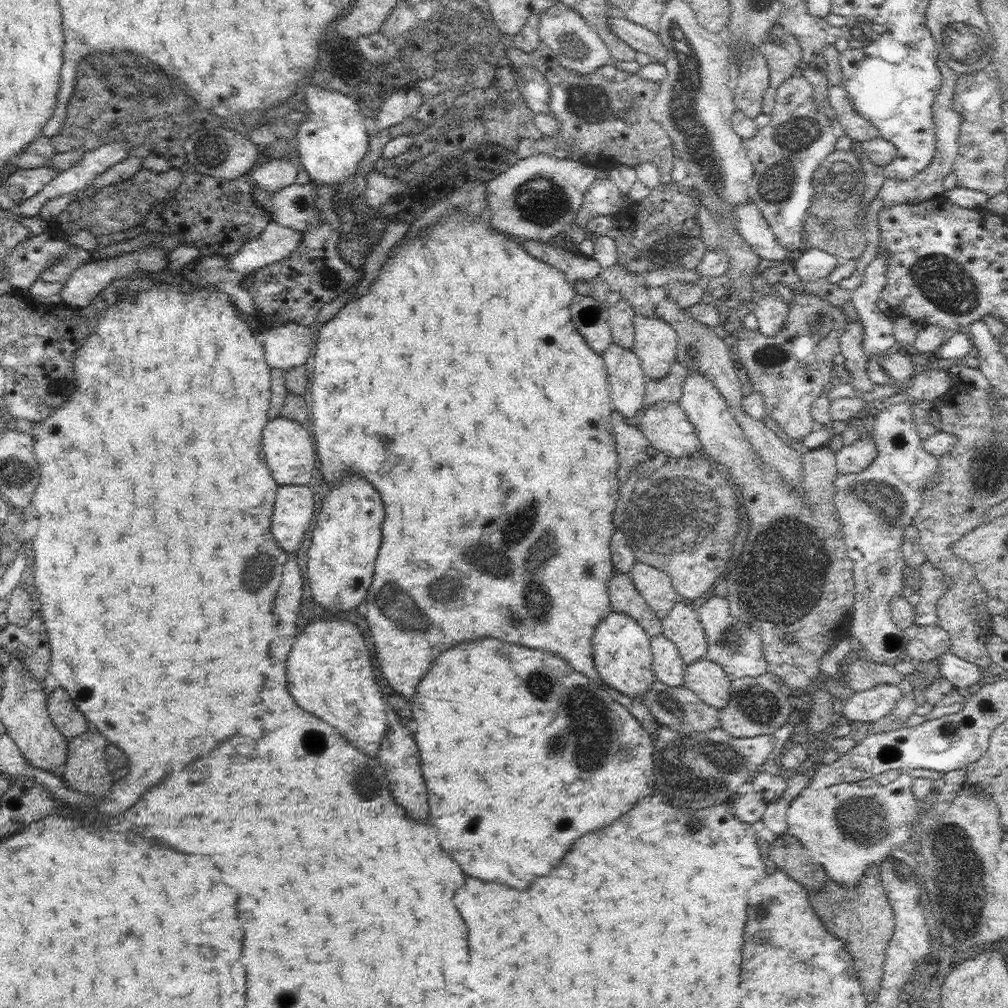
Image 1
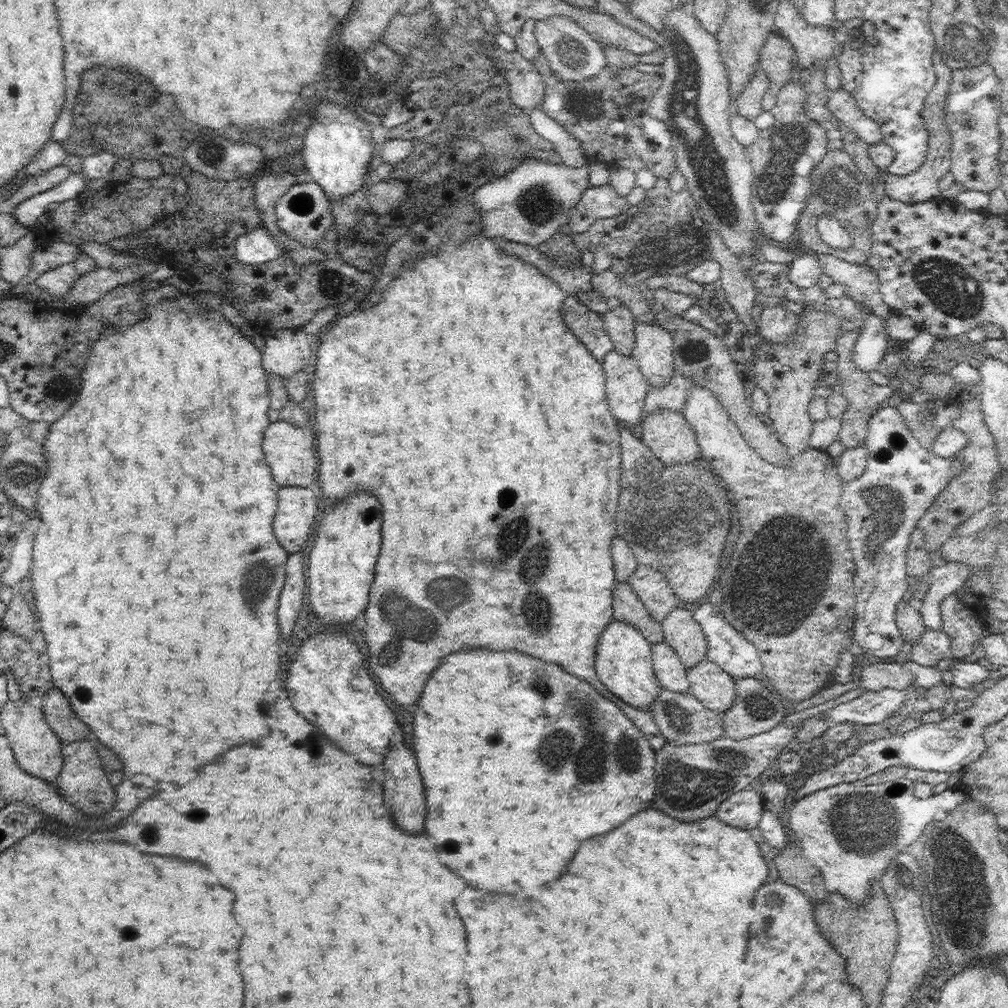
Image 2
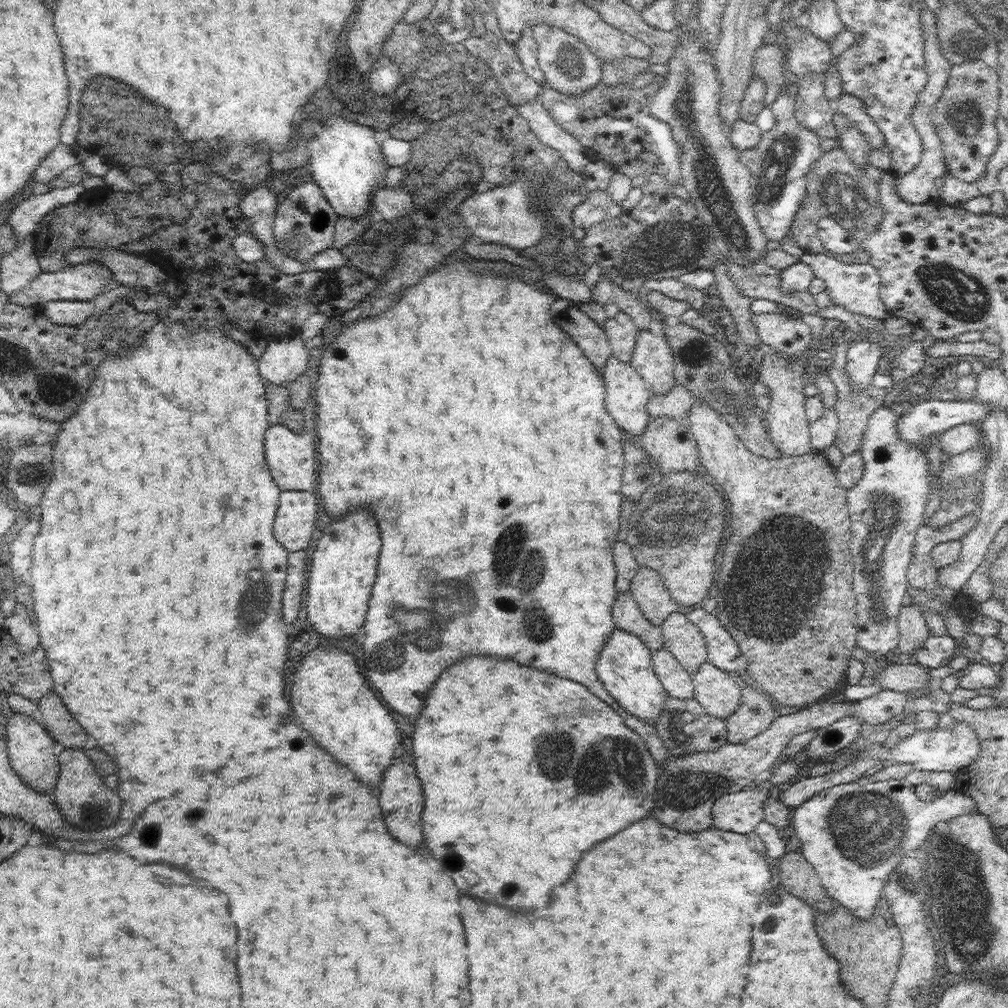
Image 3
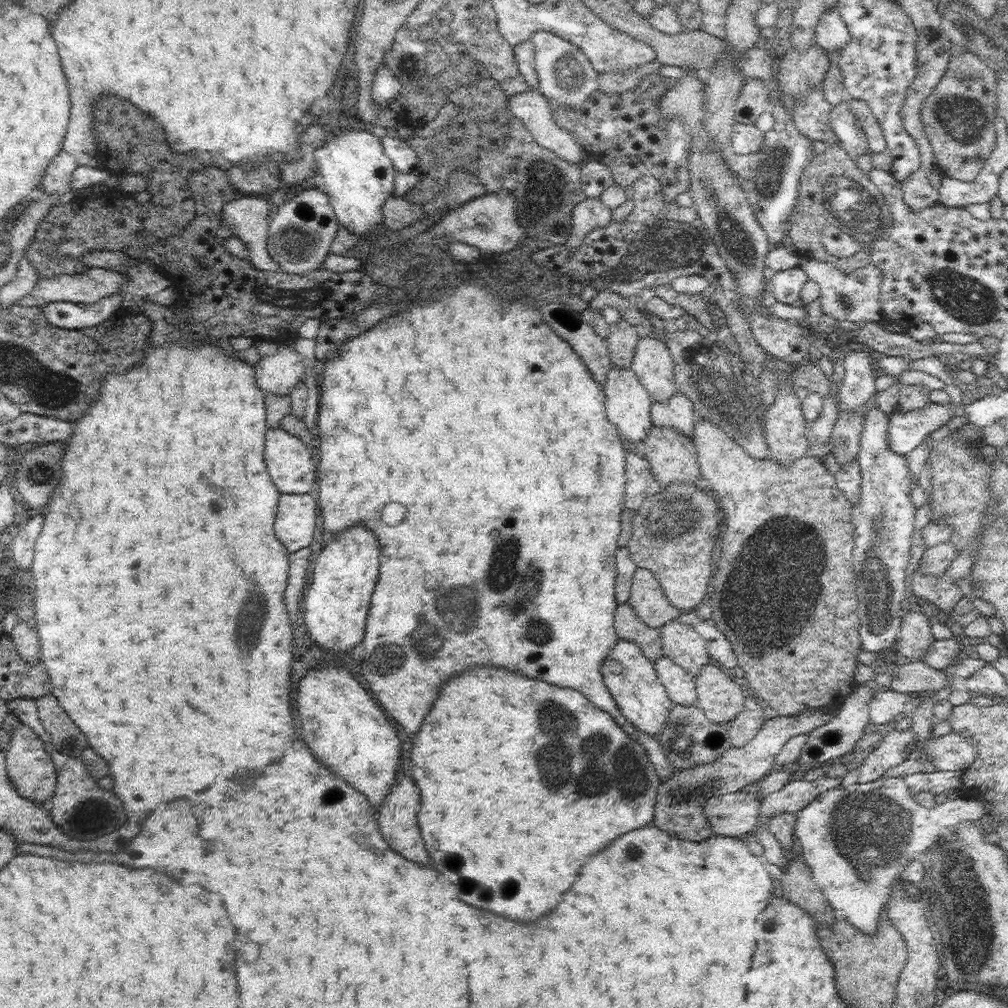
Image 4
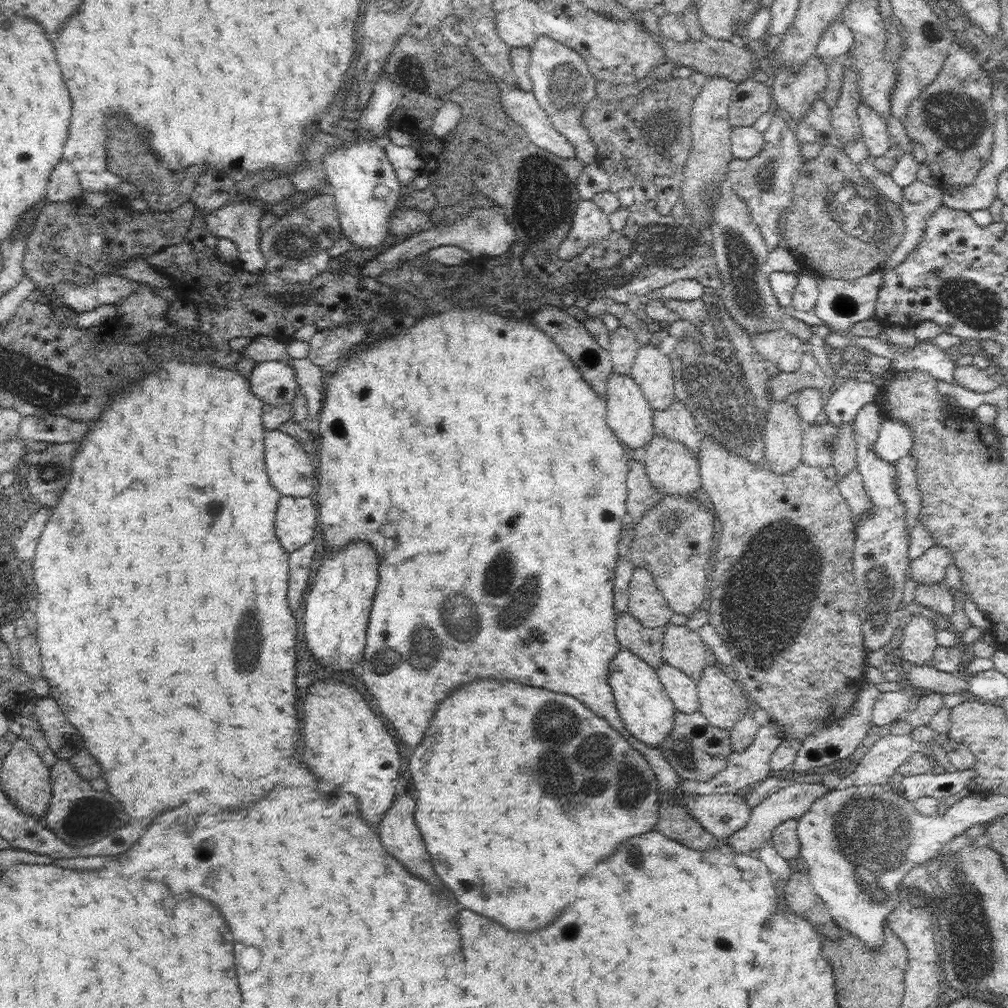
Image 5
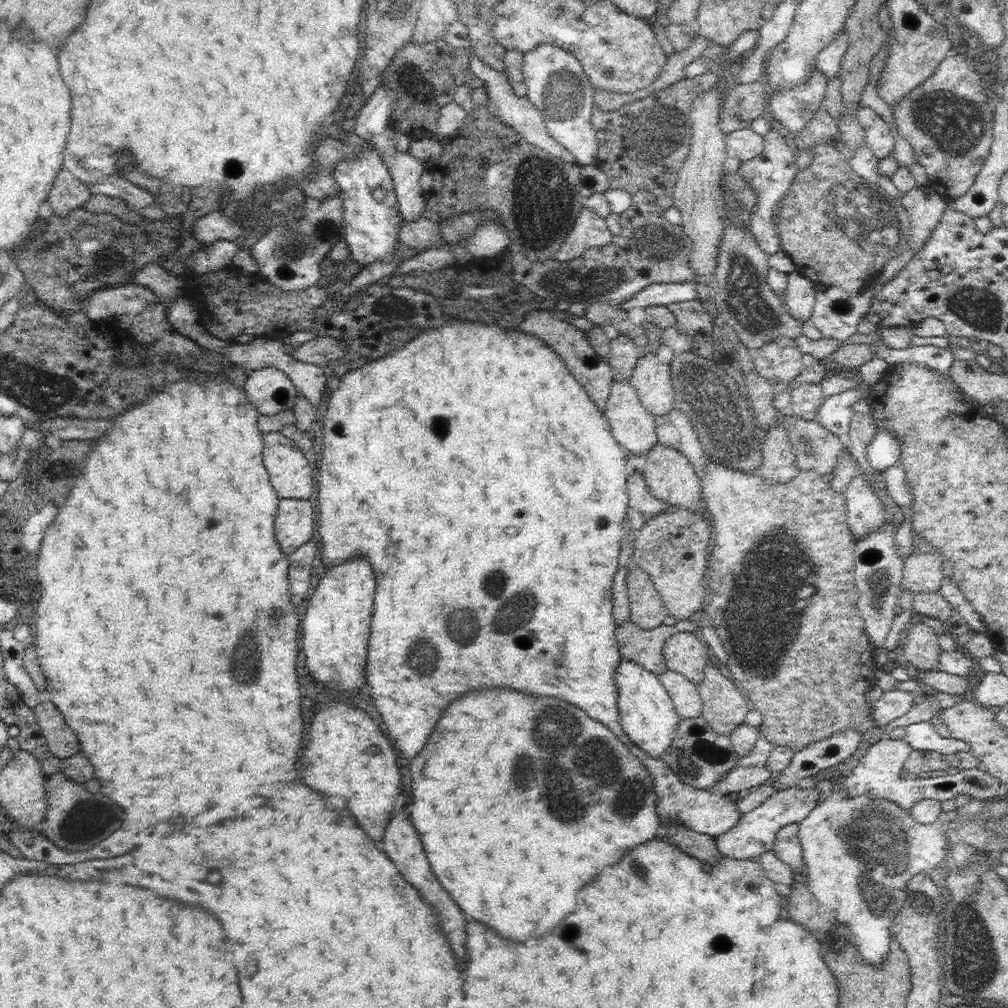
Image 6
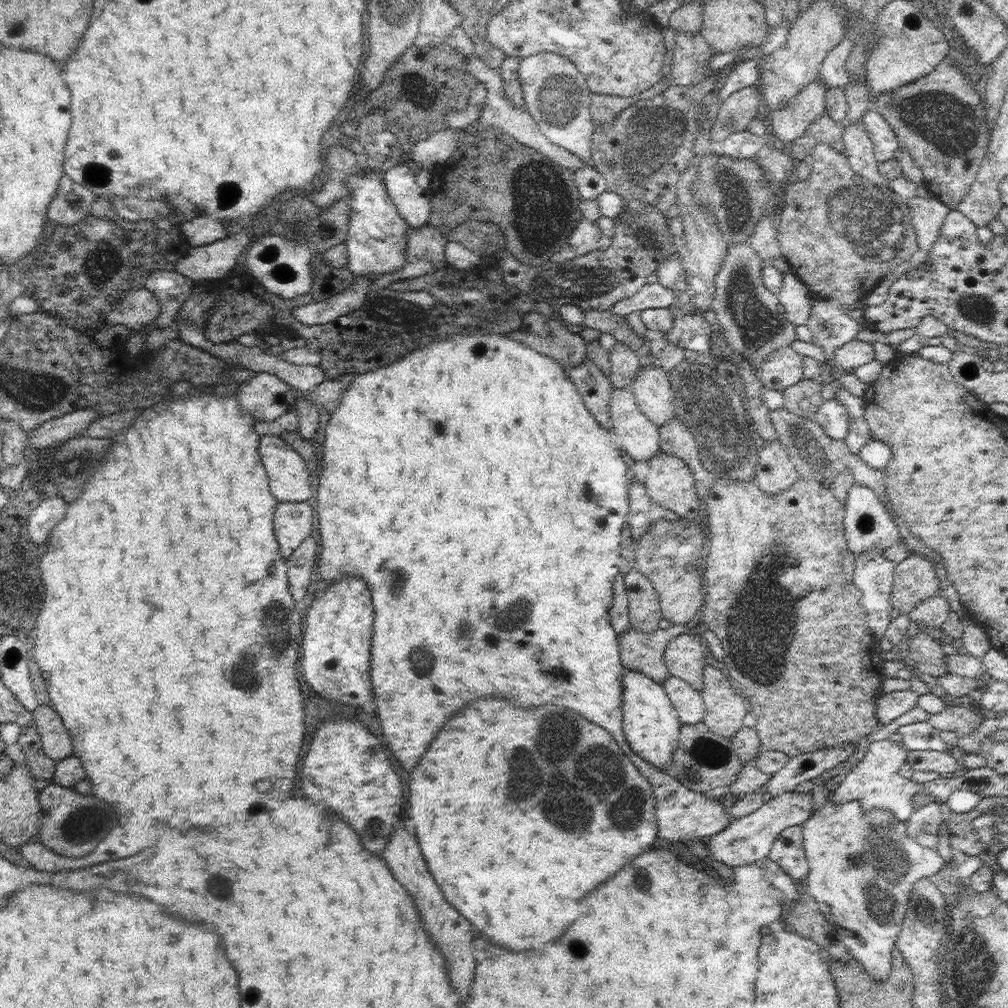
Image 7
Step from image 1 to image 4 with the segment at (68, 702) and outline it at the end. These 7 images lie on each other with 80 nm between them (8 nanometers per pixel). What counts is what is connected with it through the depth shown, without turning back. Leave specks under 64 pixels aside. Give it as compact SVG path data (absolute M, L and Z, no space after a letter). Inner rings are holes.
M51 692L35 699L40 721L55 749L68 756L81 756L82 750L88 746L86 735L67 715L63 706Z

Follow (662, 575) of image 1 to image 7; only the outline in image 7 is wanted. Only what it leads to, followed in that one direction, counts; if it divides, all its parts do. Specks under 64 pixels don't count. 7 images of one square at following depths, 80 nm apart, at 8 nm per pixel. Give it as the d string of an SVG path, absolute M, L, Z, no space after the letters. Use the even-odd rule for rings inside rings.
M636 568L624 575L629 600L629 623L642 632L654 632L663 618L656 589Z

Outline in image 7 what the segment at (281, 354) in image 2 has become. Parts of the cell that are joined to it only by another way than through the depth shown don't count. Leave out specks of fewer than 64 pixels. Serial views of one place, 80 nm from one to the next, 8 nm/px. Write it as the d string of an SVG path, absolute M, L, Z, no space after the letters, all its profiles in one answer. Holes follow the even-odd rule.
M255 372L250 380L239 384L236 393L242 412L251 414L256 421L276 420L279 416L293 411L296 402L296 396L289 385L271 372Z

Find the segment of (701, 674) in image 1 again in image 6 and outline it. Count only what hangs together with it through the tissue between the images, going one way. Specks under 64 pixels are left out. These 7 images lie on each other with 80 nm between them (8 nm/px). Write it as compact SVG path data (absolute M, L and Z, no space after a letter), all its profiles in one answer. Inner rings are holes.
M708 664L704 668L704 679L697 688L703 702L701 716L716 732L729 735L736 727L744 723L751 709L751 703L732 677L725 675L722 670Z

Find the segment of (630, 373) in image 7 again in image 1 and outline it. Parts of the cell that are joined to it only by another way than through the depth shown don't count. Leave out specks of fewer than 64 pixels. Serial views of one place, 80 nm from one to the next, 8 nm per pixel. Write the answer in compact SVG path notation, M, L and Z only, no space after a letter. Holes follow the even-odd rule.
M625 297L609 307L608 325L611 329L611 337L613 342L622 348L633 349L635 342L634 316L633 305Z

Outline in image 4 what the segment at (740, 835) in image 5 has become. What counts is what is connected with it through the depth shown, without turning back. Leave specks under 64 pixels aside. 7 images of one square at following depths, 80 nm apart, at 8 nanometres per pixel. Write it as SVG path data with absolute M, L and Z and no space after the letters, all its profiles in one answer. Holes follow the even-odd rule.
M822 775L816 780L790 780L784 788L768 795L762 800L755 828L767 828L771 816L781 812L791 813L793 816L808 806L817 796L838 787L842 779L834 779Z

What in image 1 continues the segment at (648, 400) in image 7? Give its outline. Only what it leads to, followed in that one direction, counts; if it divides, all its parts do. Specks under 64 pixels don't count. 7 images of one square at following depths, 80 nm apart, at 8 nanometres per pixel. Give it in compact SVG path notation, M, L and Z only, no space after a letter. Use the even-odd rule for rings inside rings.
M635 315L635 342L633 351L640 359L647 379L664 378L677 361L677 332L657 316Z

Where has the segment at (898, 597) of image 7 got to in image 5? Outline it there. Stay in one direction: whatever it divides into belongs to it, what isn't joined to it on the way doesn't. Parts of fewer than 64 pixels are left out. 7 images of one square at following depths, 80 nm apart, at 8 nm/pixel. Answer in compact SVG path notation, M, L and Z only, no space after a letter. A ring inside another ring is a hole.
M935 544L911 561L908 572L911 580L917 584L938 584L941 586L946 577L946 567L951 562L949 550Z

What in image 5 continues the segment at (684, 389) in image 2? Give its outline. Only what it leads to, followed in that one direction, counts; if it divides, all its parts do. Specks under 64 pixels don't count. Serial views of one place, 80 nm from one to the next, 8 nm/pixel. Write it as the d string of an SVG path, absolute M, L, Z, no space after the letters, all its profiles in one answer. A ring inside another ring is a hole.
M677 398L666 410L653 411L654 432L670 440L683 442L684 446L698 459L701 434L697 422L693 419L690 409L686 408Z

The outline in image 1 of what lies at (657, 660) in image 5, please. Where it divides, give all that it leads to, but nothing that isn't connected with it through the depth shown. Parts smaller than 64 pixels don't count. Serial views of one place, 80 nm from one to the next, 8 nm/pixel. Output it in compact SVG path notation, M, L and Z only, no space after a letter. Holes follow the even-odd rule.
M615 568L608 590L613 610L625 612L628 616L634 618L650 637L663 634L662 620L652 612L650 605L636 590L629 575Z

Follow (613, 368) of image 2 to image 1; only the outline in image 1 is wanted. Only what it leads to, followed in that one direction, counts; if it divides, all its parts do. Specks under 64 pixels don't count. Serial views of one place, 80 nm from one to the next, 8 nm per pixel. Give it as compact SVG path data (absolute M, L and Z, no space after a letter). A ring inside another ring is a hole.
M615 342L607 346L601 357L606 367L613 410L626 418L636 416L636 412L644 406L647 385L640 359L633 349L622 348Z

